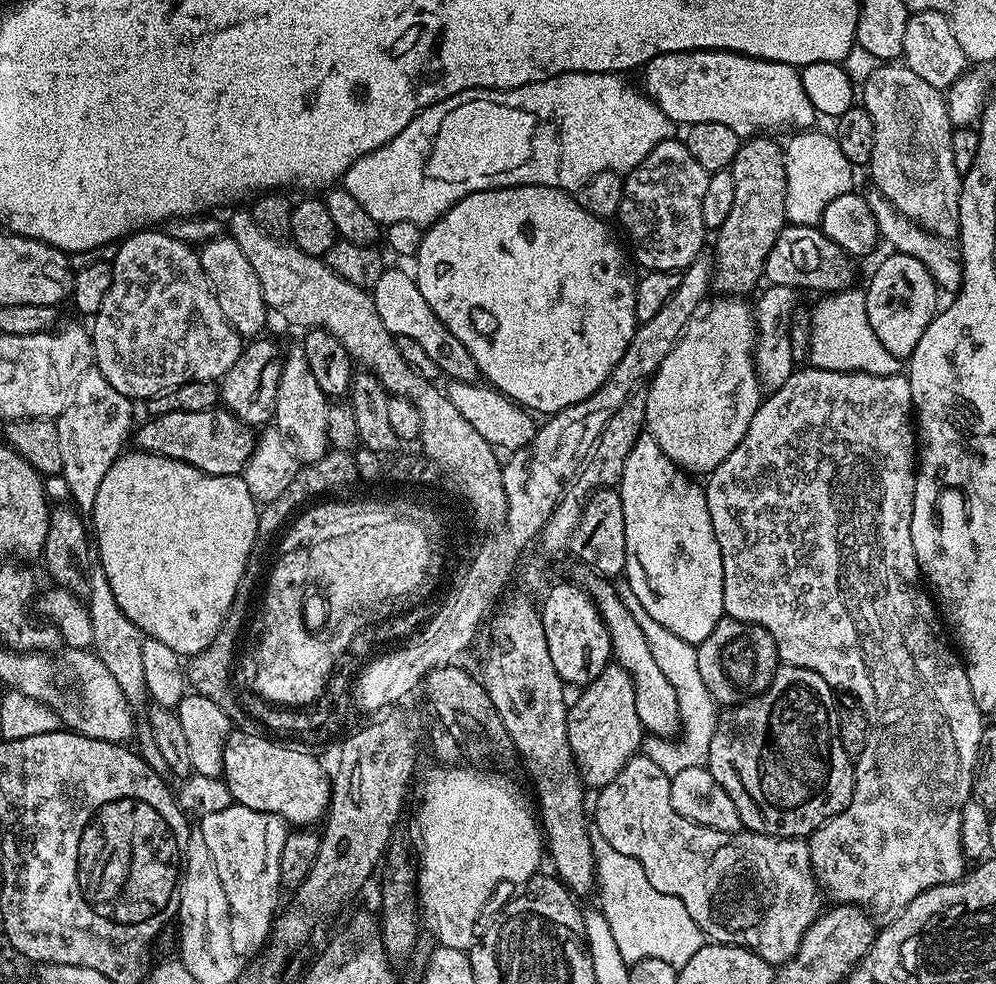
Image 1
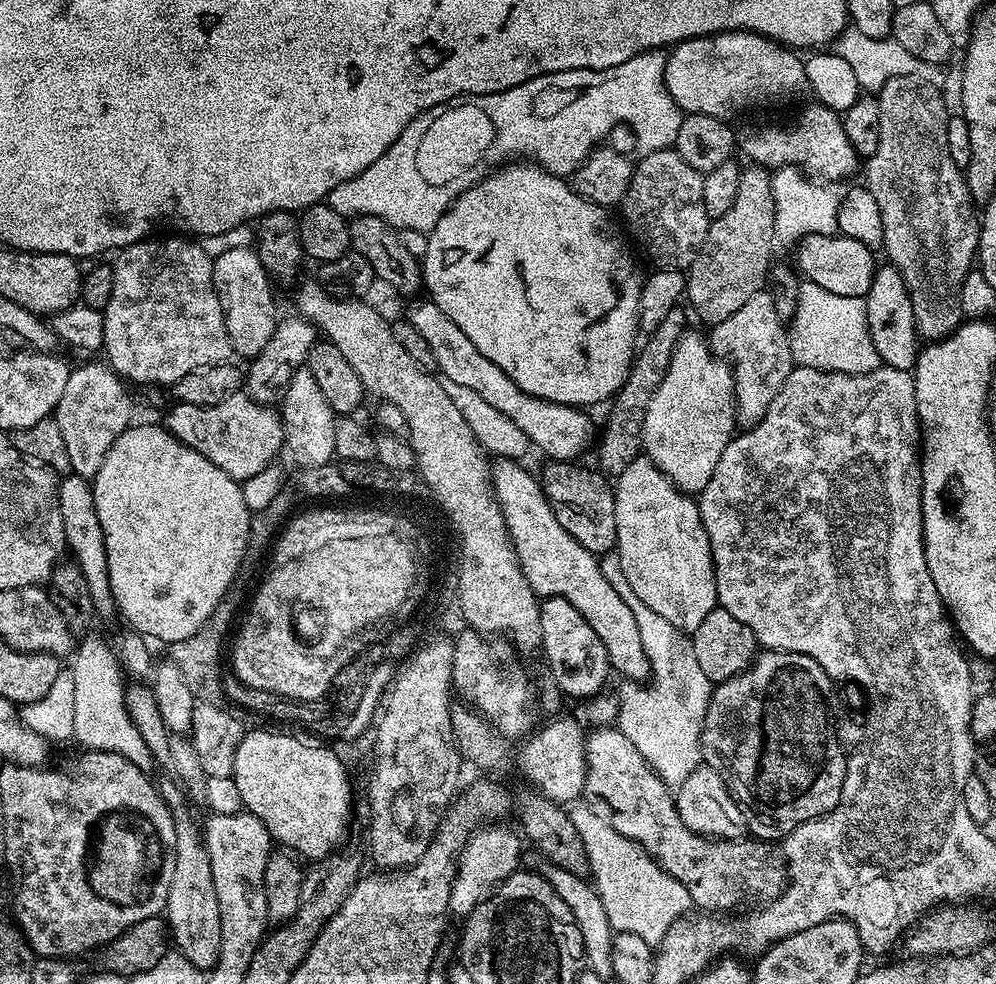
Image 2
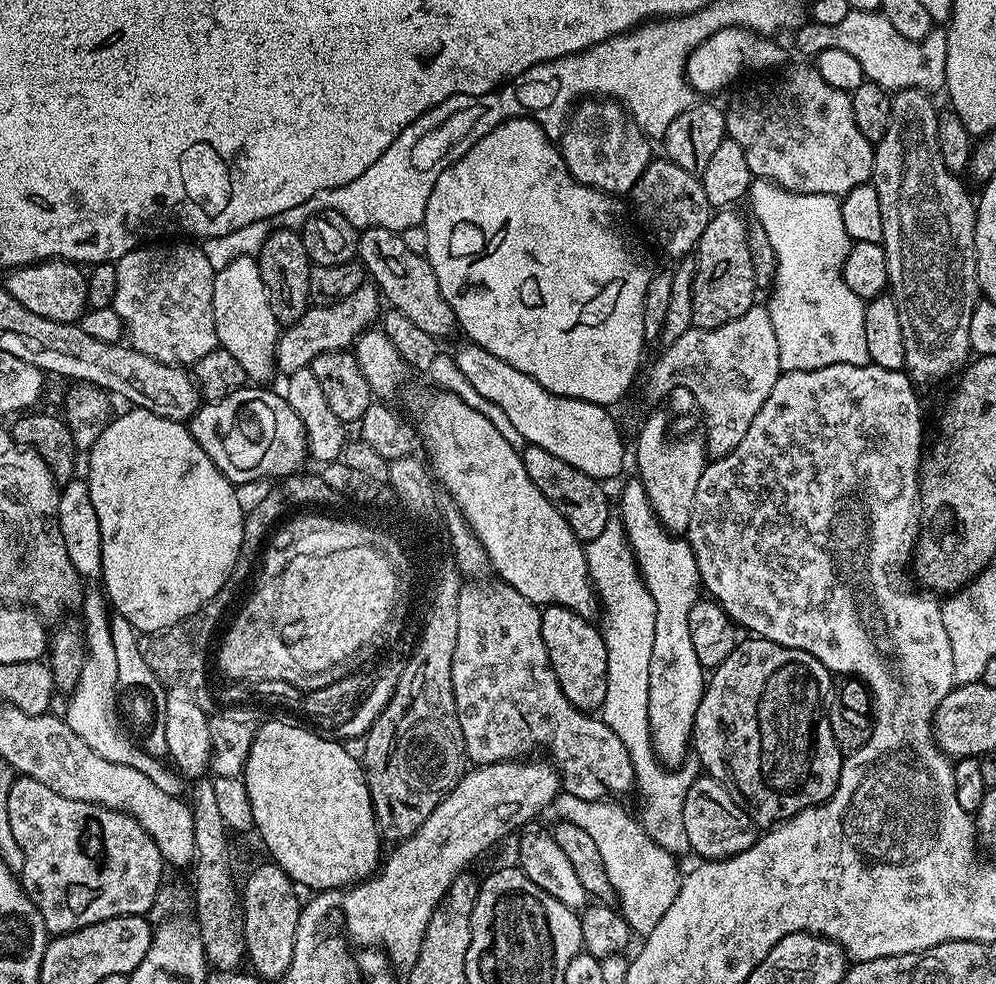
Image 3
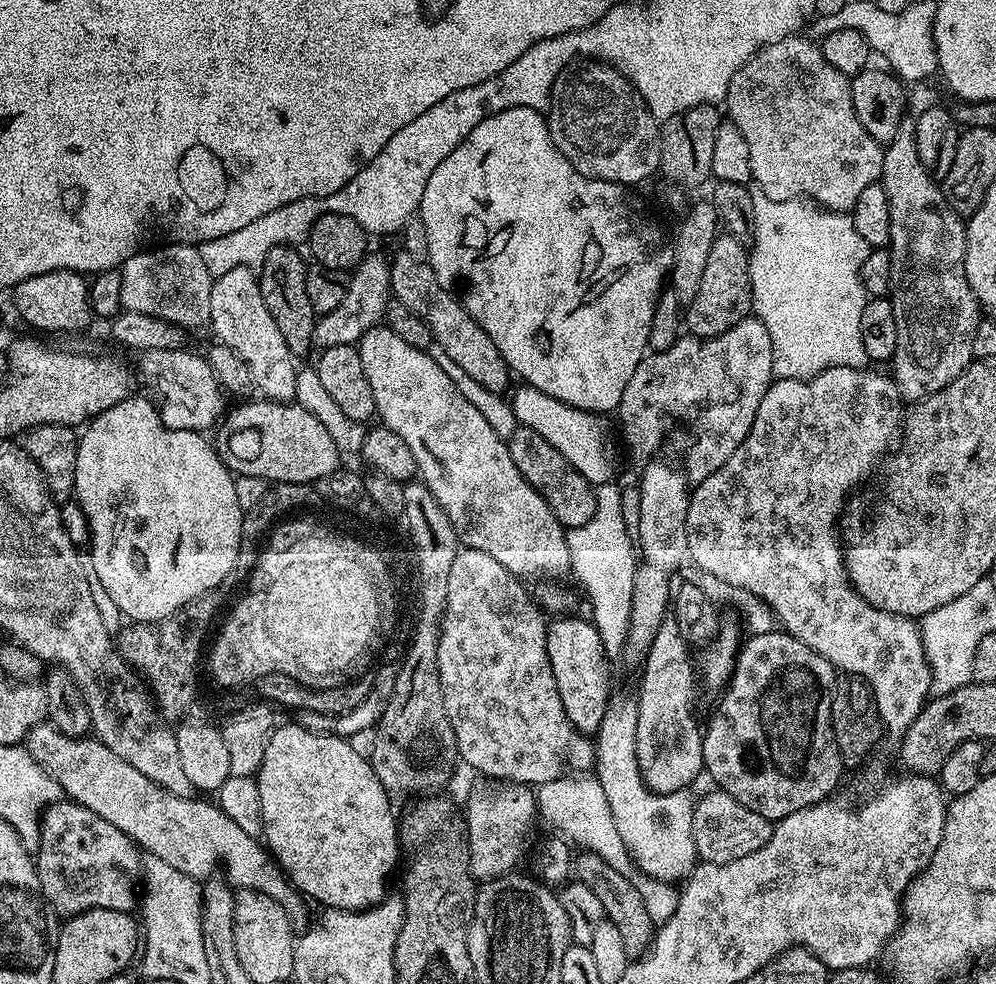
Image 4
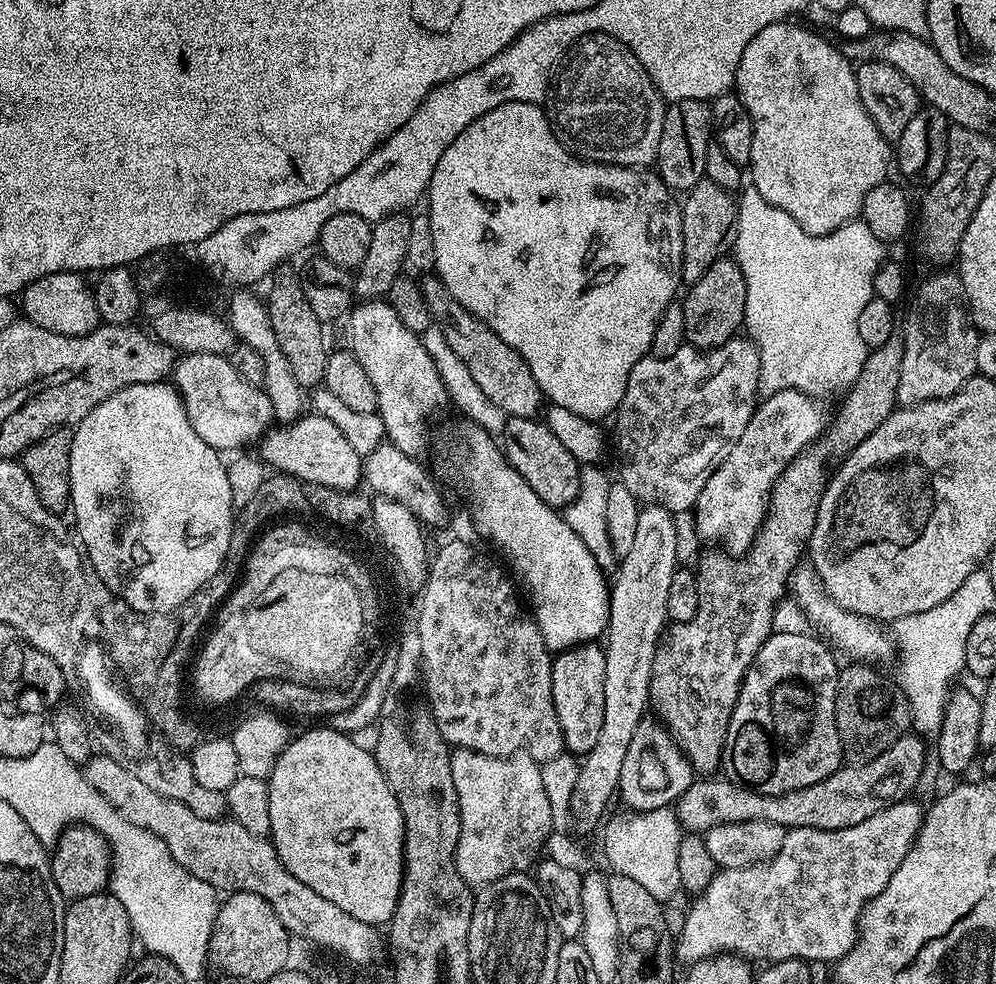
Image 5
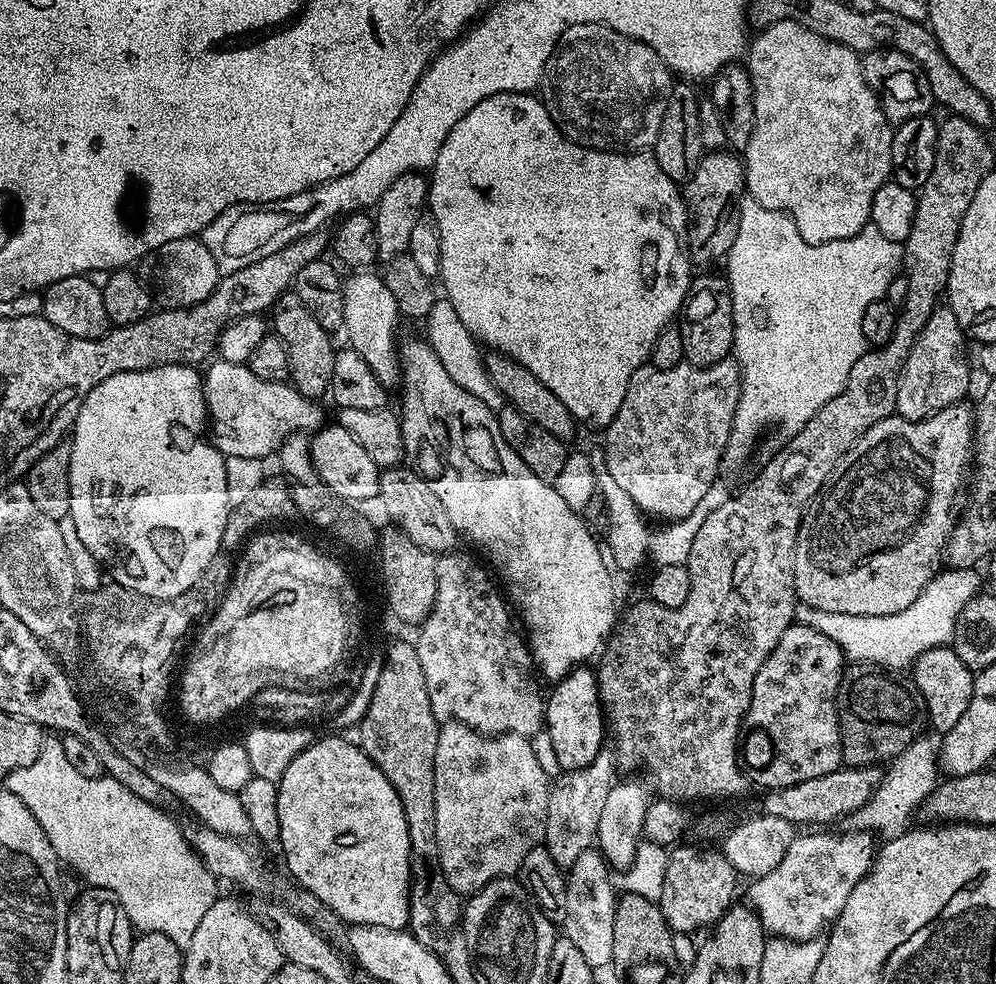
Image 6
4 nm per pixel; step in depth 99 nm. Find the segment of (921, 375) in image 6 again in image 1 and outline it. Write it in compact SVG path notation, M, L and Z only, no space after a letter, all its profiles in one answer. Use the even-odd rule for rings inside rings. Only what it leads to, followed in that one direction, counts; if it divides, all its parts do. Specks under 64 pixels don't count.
M884 62L862 83L864 100L862 106L874 122L874 150L872 151L872 180L875 191L893 204L913 224L919 224L935 236L956 238L959 234L958 196L962 173L954 166L954 154L950 142L954 125L948 116L948 102L941 89L930 86L900 62Z

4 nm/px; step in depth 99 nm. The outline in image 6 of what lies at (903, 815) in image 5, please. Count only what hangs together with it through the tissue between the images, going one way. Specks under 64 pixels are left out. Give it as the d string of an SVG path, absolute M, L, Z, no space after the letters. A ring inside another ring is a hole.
M812 830L809 836L797 835L790 842L790 850L786 850L782 862L770 870L770 874L753 879L748 888L748 900L765 933L785 940L810 940L819 937L835 921L836 915L846 906L846 898L850 898L850 890L872 868L874 859L873 833L868 830L851 830L845 836L831 836L828 830Z

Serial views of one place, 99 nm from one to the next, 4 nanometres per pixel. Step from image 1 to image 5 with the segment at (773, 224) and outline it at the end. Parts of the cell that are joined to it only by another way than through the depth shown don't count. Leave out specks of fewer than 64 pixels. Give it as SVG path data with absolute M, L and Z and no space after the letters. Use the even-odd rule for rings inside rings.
M725 258L714 262L698 282L688 289L688 297L682 300L686 318L685 341L701 350L721 348L727 340L741 331L746 306L746 278L735 259Z

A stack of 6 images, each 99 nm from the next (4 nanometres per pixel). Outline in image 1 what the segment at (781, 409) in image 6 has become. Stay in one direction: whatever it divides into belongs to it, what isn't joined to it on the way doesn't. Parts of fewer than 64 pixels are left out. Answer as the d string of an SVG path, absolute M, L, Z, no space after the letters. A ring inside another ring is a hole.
M805 130L789 135L783 145L786 166L786 220L788 224L819 225L822 214L834 198L853 191L854 165L842 154L835 135ZM845 290L835 294L828 294L816 309L811 309L812 329L810 330L810 348L808 360L811 367L835 372L865 372L875 376L895 376L901 371L901 357L890 354L882 342L878 342L878 334L870 326L870 318L866 318L866 298L864 292Z

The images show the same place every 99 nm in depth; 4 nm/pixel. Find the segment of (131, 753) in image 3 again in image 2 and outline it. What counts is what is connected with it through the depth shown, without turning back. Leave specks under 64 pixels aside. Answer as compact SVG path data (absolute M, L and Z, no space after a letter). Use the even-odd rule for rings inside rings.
M94 632L87 633L77 645L70 667L74 672L75 717L73 739L76 742L79 741L82 744L80 746L87 751L116 753L126 758L128 762L132 762L134 766L138 766L139 769L147 772L151 771L154 766L151 752L148 750L143 738L139 736L139 732L131 721L125 706L126 680L115 649L109 643L107 645Z

